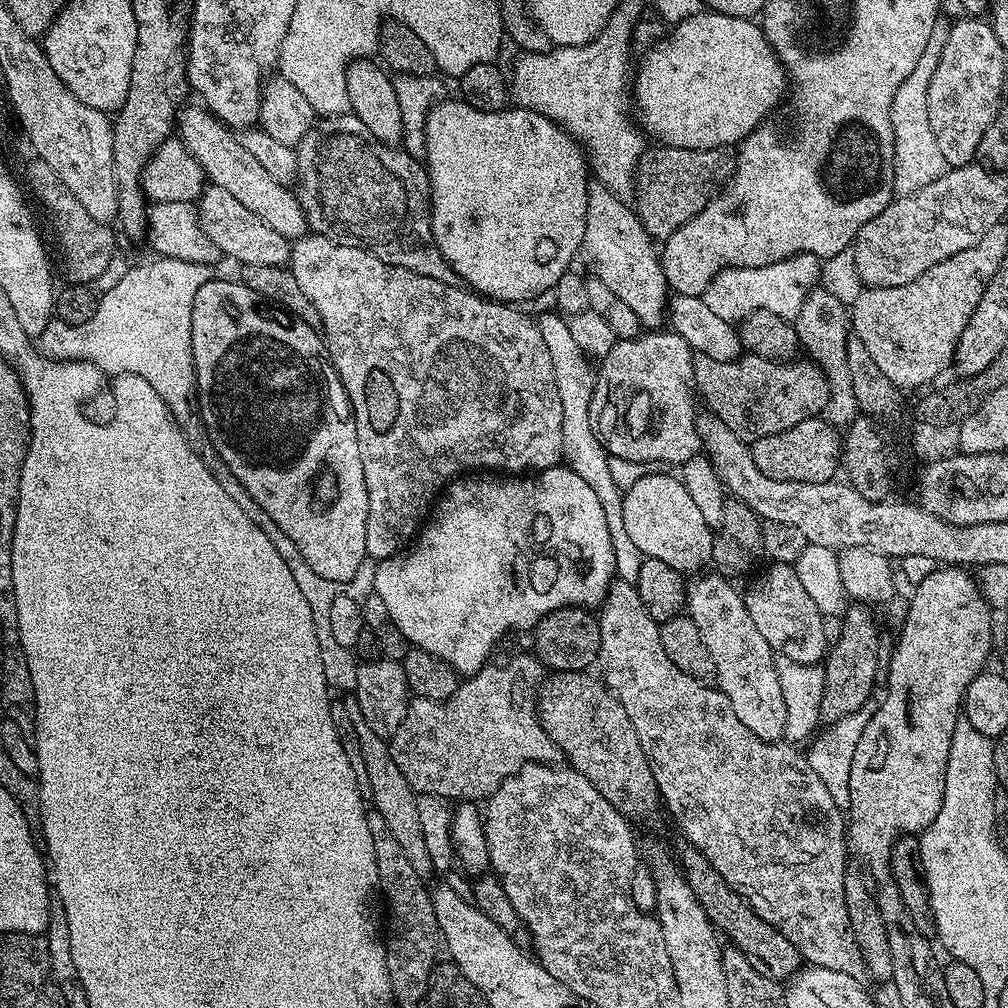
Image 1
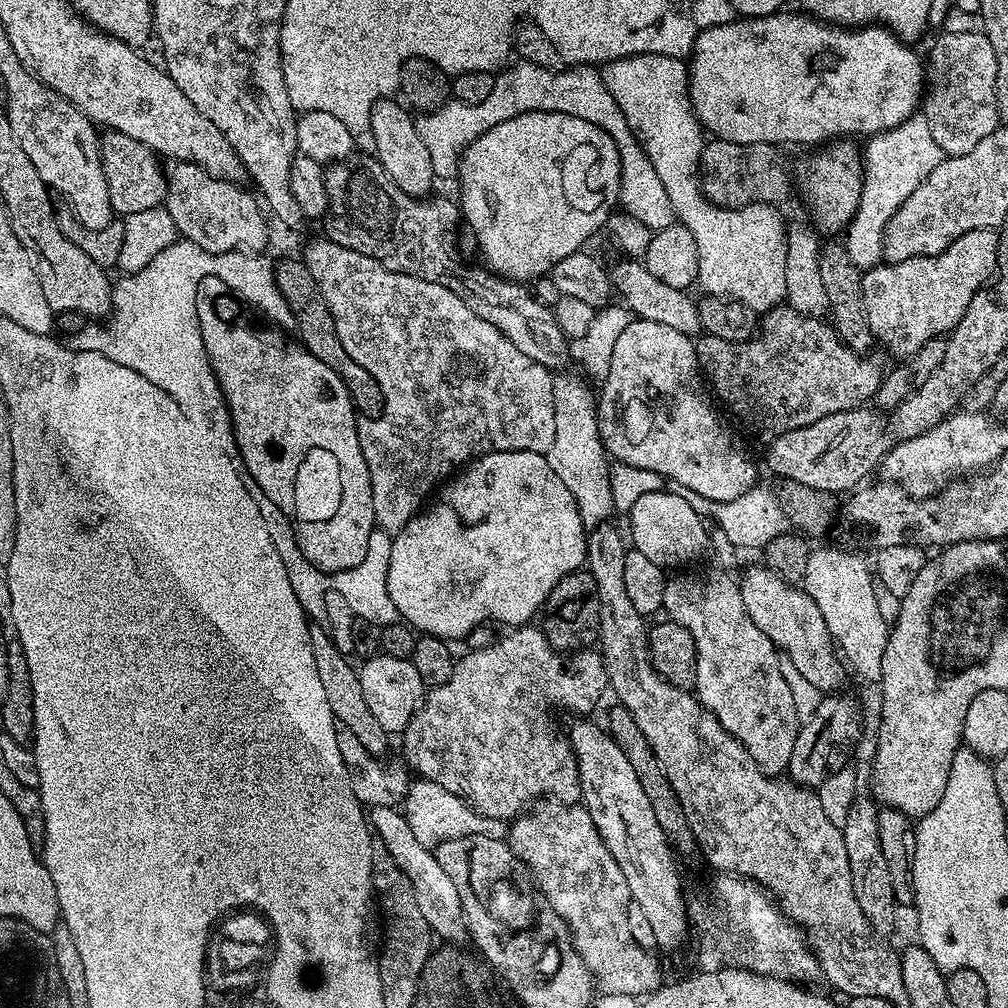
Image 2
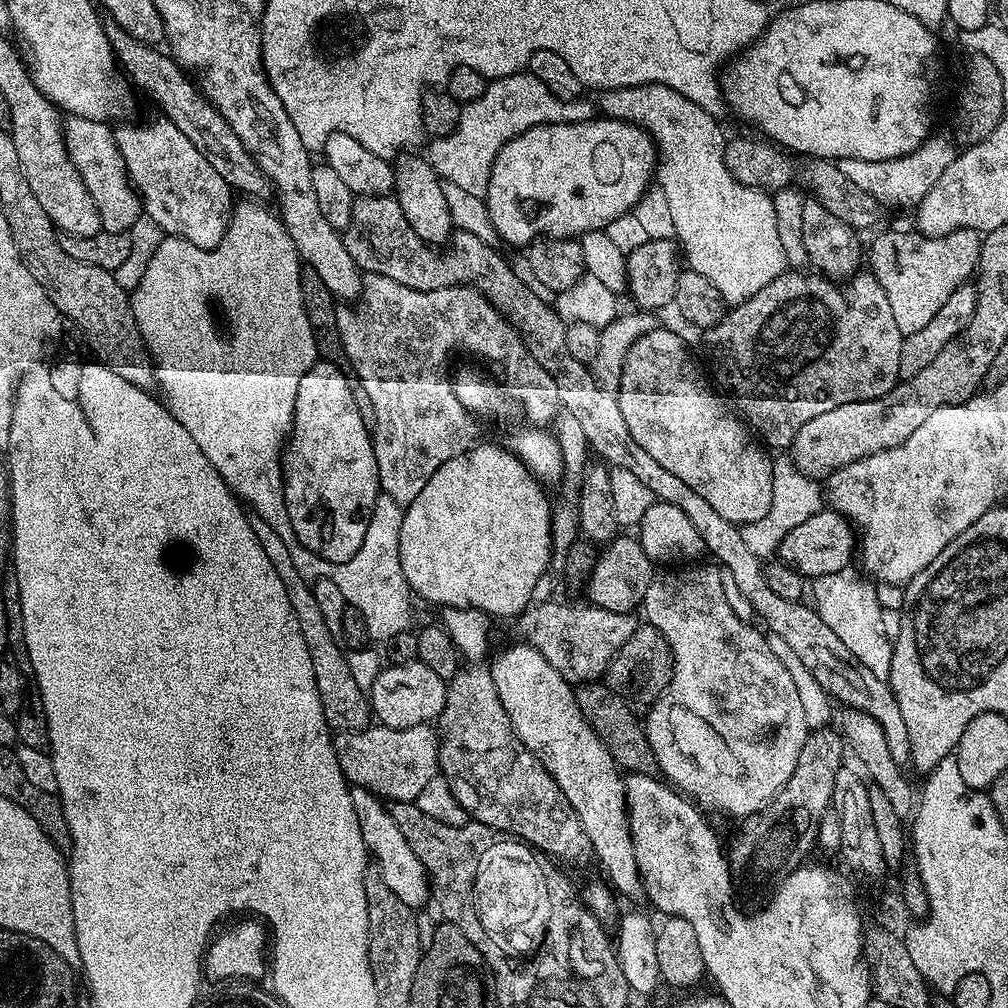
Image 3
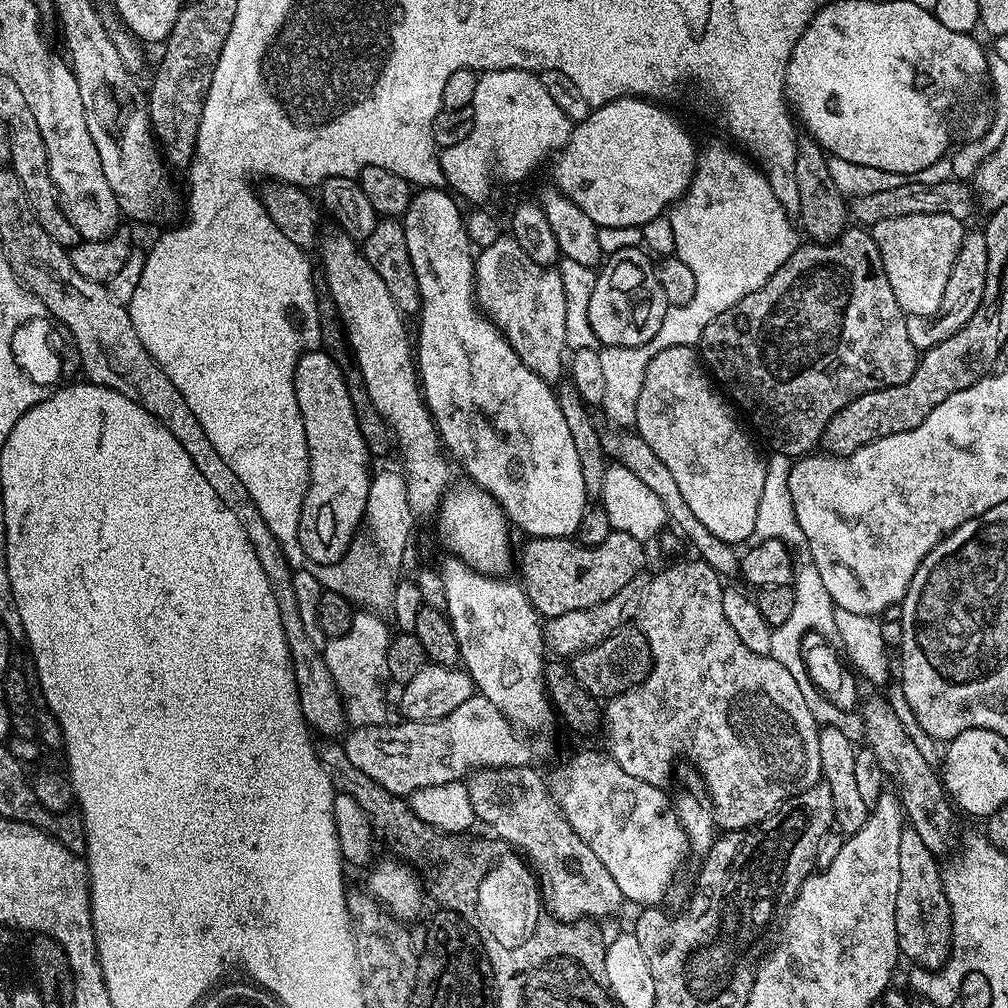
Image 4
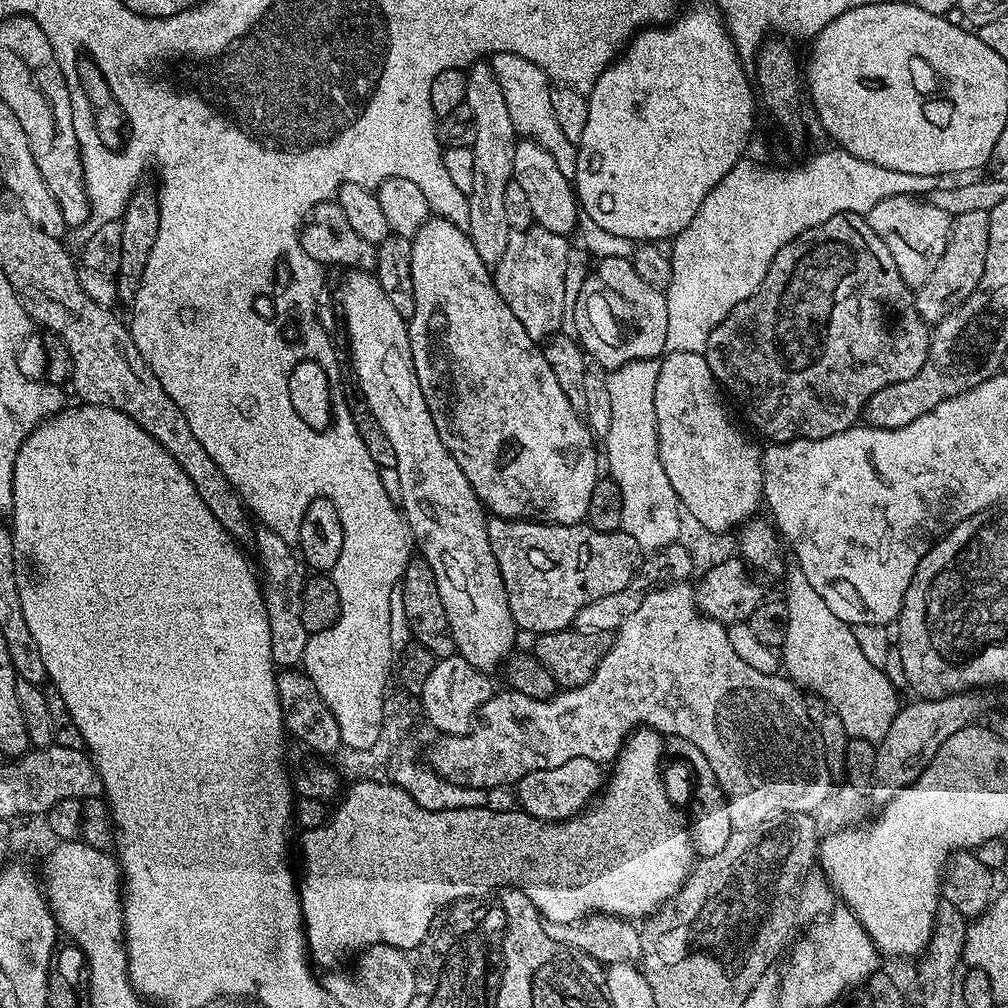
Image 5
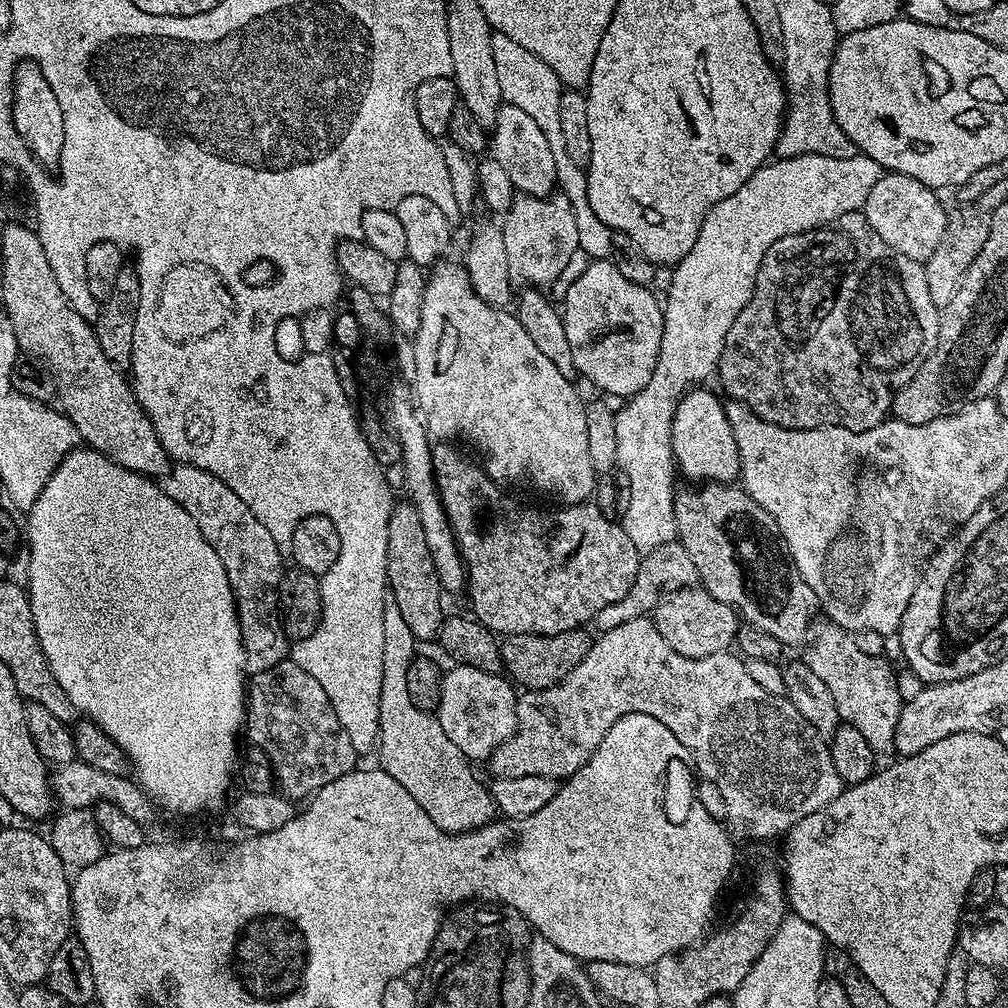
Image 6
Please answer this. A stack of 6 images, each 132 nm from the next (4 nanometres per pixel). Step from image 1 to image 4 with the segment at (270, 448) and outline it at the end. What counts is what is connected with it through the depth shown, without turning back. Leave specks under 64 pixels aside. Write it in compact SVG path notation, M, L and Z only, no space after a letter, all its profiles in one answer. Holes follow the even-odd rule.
M305 350L298 358L294 370L294 390L298 398L298 410L302 414L302 426L306 430L306 446L310 458L310 474L304 505L300 511L300 529L298 538L302 542L305 557L313 564L337 564L357 539L356 527L361 527L365 519L367 492L373 475L368 469L370 457L366 442L362 442L362 433L358 431L358 418L354 418L354 406L338 370L335 360L323 350Z

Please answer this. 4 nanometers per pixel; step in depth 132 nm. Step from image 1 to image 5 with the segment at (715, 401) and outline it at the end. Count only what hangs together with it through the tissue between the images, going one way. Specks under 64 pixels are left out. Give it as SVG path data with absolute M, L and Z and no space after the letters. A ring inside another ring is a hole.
M845 214L835 216L822 226L814 226L798 238L788 241L782 250L770 262L770 270L766 270L766 278L714 330L710 330L710 338L704 347L704 357L714 374L714 378L725 389L728 388L736 395L738 403L744 407L746 415L752 419L752 424L772 444L785 444L791 440L817 440L818 438L830 438L830 434L842 434L848 428L857 427L859 418L868 407L868 399L878 390L886 386L894 386L894 382L906 382L906 378L914 378L918 370L922 370L922 362L928 357L928 346L930 343L930 326L921 318L916 309L916 297L913 289L898 274L898 266L894 266L894 258L890 258L890 250L886 250L886 242L870 230L867 219L860 214Z

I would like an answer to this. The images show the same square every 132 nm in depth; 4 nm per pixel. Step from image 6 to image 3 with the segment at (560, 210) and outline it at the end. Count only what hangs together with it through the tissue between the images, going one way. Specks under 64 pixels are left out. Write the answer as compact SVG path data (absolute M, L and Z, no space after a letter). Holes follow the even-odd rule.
M368 274L363 277L355 303L337 311L336 327L340 329L342 346L366 394L370 394L370 402L374 402L376 425L370 431L374 458L378 462L380 491L398 505L407 506L414 502L422 486L430 482L430 474L434 474L442 462L450 462L450 458L462 454L481 439L477 417L464 408L454 392L452 376L448 372L448 359L452 352L461 348L472 356L492 360L493 366L500 371L499 379L516 391L529 425L551 425L561 411L554 378L534 362L513 324L474 287L414 290L410 286L402 286L402 282L394 282L394 278Z

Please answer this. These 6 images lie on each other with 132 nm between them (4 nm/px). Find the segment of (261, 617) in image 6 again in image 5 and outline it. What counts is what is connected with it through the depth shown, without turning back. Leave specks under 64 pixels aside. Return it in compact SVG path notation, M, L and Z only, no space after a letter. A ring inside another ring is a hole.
M257 527L256 556L260 559L259 571L262 573L264 605L268 611L270 634L272 635L272 663L280 670L292 670L303 661L309 632L302 626L300 599L306 579L306 568L293 545L282 542L278 534L269 528ZM293 552L293 553L292 553ZM264 571L264 576L263 572Z

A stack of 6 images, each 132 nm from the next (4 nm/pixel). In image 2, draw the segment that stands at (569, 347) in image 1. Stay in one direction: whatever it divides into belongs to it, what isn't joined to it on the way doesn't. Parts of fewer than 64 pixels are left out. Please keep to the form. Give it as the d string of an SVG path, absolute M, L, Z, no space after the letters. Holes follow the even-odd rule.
M564 370L554 379L554 446L546 453L554 474L562 478L566 490L574 494L578 514L585 529L605 523L613 515L610 478L610 457L600 437L598 400L591 392L589 381L572 370Z

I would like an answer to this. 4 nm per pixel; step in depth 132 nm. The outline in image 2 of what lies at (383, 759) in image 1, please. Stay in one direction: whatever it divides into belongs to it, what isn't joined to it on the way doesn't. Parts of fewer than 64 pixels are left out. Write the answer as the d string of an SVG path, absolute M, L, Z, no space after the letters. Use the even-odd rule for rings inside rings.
M309 623L308 629L314 646L314 662L318 666L318 675L326 693L326 699L330 701L330 710L336 722L343 722L358 737L358 742L366 746L366 750L372 756L383 757L383 752L388 748L390 734L374 719L370 706L366 706L366 697L362 694L362 682L357 665L355 663L352 665L353 661L343 656L338 646L334 646L332 637L328 635L323 623Z

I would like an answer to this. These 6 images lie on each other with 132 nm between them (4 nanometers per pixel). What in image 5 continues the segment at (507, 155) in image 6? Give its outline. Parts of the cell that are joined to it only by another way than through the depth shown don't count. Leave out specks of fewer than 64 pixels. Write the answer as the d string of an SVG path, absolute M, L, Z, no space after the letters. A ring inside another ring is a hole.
M527 138L517 139L512 179L518 182L518 186L522 186L522 190L526 190L530 214L539 227L567 237L577 231L582 209L576 199L573 181L566 174L562 174L562 170L558 170L558 162L554 162L554 158L550 158L548 151L538 146L538 142Z

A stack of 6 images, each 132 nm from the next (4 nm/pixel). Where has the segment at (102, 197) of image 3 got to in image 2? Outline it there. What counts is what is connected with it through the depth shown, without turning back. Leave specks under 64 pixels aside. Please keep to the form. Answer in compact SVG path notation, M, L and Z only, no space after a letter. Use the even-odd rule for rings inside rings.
M105 131L100 136L100 161L106 174L106 190L110 190L110 206L117 217L125 218L135 211L150 210L151 207L163 205L164 196L168 193L166 172L163 167L160 169L161 161L156 153L142 146L142 142L134 142L134 138L126 138L126 134L121 132Z

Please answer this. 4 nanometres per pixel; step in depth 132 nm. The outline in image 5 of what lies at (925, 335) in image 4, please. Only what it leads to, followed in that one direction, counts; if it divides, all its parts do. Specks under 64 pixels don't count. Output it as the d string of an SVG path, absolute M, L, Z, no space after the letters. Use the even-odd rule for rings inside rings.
M970 210L952 217L946 250L942 258L938 258L934 274L930 274L930 278L926 278L922 287L914 292L918 314L929 326L935 326L942 318L946 318L946 314L966 302L970 294L974 294L982 278L982 270L986 270L986 246L990 246L990 218L987 212Z

